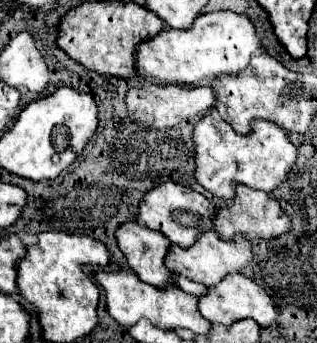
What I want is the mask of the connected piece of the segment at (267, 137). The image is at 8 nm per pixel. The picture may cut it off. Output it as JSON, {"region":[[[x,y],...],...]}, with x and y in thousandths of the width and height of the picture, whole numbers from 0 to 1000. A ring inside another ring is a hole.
{"region":[[[647,338],[615,362],[609,408],[621,466],[621,531],[716,595],[741,577],[741,548],[754,536],[855,566],[905,525],[924,478],[937,472],[937,426],[880,367],[836,350],[798,356],[792,391],[754,397],[716,356],[685,350],[672,338]]]}

